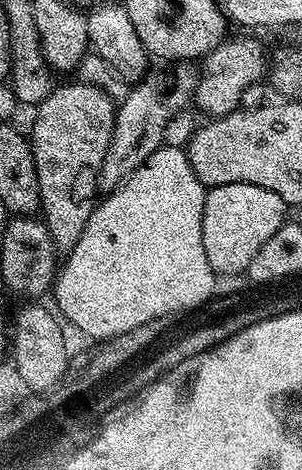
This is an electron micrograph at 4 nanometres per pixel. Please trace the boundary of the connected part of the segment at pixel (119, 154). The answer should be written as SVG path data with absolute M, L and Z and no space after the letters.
M179 63L174 66L175 74L171 85L163 73L148 72L142 79L134 82L127 93L127 98L118 102L115 110L115 126L109 139L109 151L105 151L105 163L101 163L99 189L110 191L117 188L149 155L163 148L167 133L167 124L178 115L179 109L192 104L195 96L195 84L199 81L196 66L191 63Z

